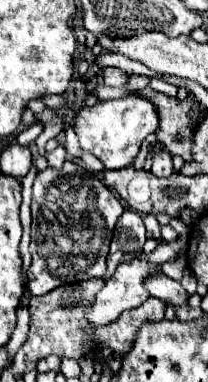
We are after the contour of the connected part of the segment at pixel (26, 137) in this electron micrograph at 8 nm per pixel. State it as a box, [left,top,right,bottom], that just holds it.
[17,123,43,145]

